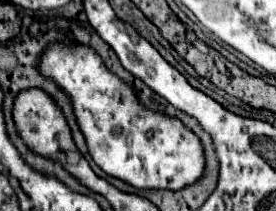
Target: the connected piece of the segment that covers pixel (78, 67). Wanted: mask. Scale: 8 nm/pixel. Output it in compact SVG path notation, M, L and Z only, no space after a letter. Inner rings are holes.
M54 43L40 57L38 65L42 75L52 77L70 93L88 151L108 175L122 181L144 181L144 189L182 189L202 177L204 153L198 137L178 119L172 121L162 113L142 107L136 101L134 89L112 75L92 49Z

